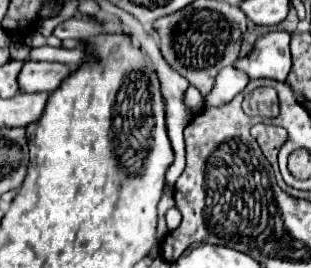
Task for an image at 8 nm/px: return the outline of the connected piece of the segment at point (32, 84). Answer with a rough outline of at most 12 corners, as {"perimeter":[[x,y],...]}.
{"perimeter":[[24,62],[20,92],[54,92],[70,74],[58,62]]}

